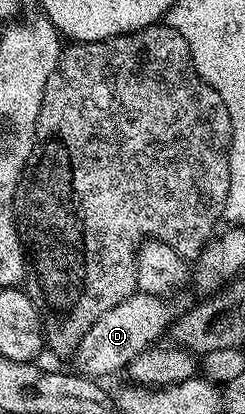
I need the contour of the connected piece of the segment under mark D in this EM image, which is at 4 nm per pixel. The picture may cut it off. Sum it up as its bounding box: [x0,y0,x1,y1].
[73,291,173,379]

